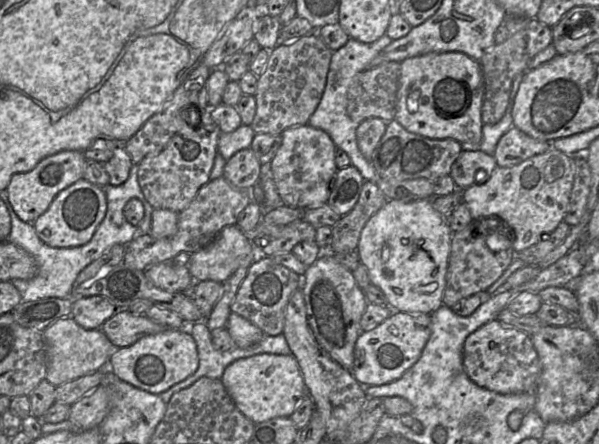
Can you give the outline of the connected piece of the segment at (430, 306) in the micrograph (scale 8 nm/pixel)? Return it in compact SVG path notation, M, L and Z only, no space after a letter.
M432 198L410 202L387 199L382 208L367 221L360 235L357 252L369 272L371 283L384 292L392 311L432 314L443 306L453 233L448 220L435 210Z

